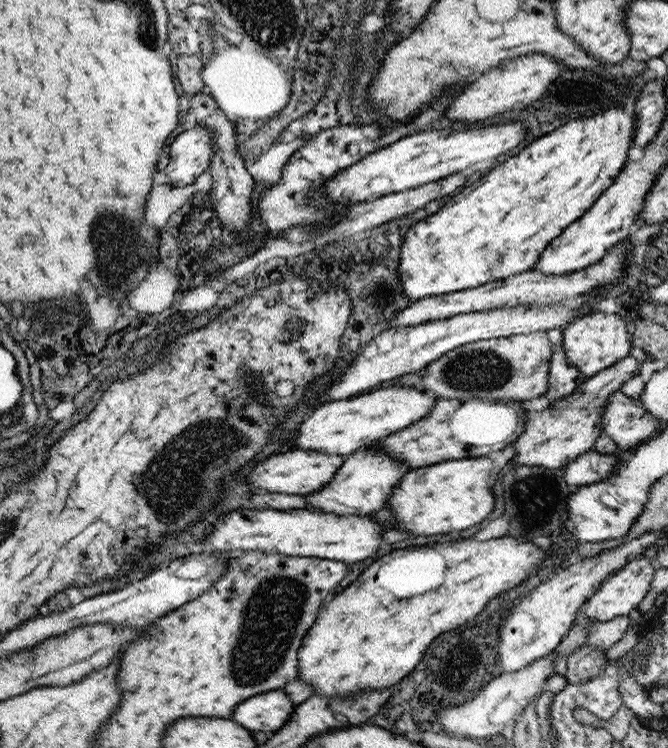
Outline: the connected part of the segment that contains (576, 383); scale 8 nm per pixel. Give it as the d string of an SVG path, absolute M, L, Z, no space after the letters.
M554 346L550 359L548 392L544 395L550 403L560 400L574 393L587 378L580 369L570 365L564 347Z

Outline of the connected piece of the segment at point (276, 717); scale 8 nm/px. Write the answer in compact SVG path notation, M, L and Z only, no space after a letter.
M284 689L251 696L236 705L231 719L248 732L280 731L294 710L295 704Z

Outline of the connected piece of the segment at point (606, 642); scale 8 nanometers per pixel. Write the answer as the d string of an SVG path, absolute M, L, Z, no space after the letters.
M622 615L603 623L594 621L588 627L590 633L588 633L585 644L586 646L594 646L594 648L607 651L618 640L622 640L626 636L626 630L633 625L628 615Z

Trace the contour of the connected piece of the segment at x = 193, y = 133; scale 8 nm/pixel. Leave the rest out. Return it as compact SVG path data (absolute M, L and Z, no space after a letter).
M190 122L171 144L166 174L174 188L194 184L196 178L210 167L212 161L212 132Z

